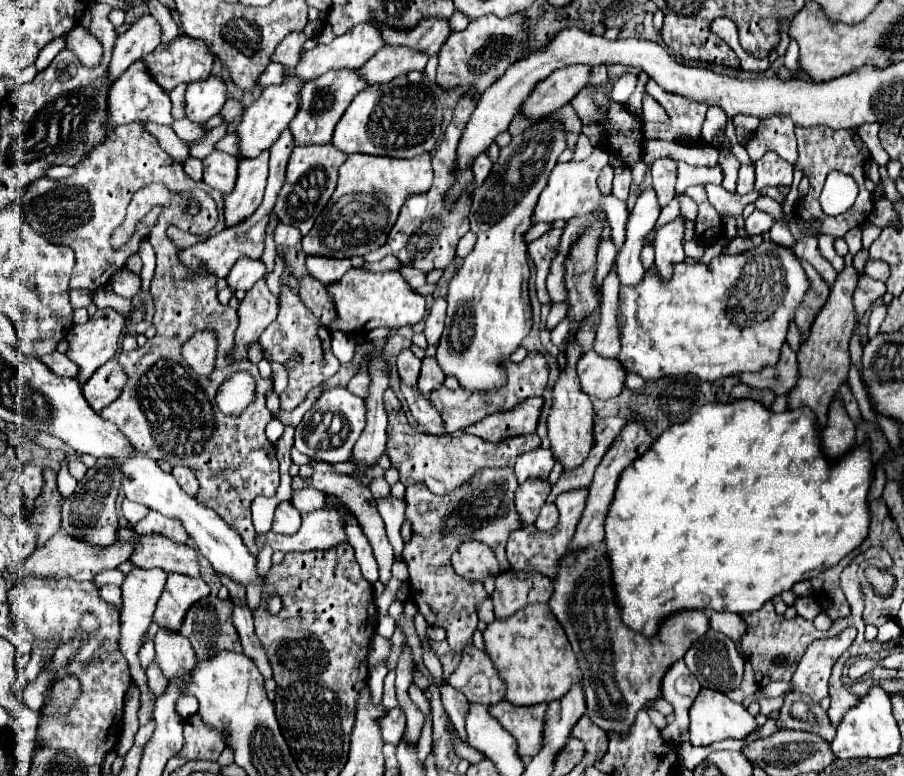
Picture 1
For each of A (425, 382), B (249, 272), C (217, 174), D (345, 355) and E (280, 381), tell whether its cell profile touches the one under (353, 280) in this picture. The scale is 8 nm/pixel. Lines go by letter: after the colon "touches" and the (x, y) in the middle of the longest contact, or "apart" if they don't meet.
A: apart
B: apart
C: apart
D: touches (343, 332)
E: apart

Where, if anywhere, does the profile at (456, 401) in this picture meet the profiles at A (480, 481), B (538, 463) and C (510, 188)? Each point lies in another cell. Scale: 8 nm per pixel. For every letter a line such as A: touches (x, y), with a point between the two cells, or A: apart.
A: apart
B: apart
C: touches (493, 388)

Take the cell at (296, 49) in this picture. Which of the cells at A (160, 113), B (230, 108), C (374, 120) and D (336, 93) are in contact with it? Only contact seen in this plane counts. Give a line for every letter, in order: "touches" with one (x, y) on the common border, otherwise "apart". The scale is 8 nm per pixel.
A: apart
B: apart
C: apart
D: apart

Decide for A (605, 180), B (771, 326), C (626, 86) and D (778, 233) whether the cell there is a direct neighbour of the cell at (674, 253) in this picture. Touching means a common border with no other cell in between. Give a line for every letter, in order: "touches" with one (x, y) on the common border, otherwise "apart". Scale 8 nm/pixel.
A: apart
B: touches (671, 271)
C: apart
D: apart

